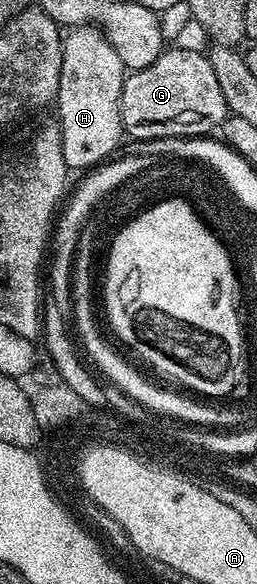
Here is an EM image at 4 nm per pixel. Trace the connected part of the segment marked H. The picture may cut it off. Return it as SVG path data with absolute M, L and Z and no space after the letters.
M75 26L68 32L71 33L63 36L57 127L68 169L91 170L102 165L110 157L107 155L118 146L119 139L124 139L119 99L129 72L123 67L117 50L113 50L111 43L98 28Z

